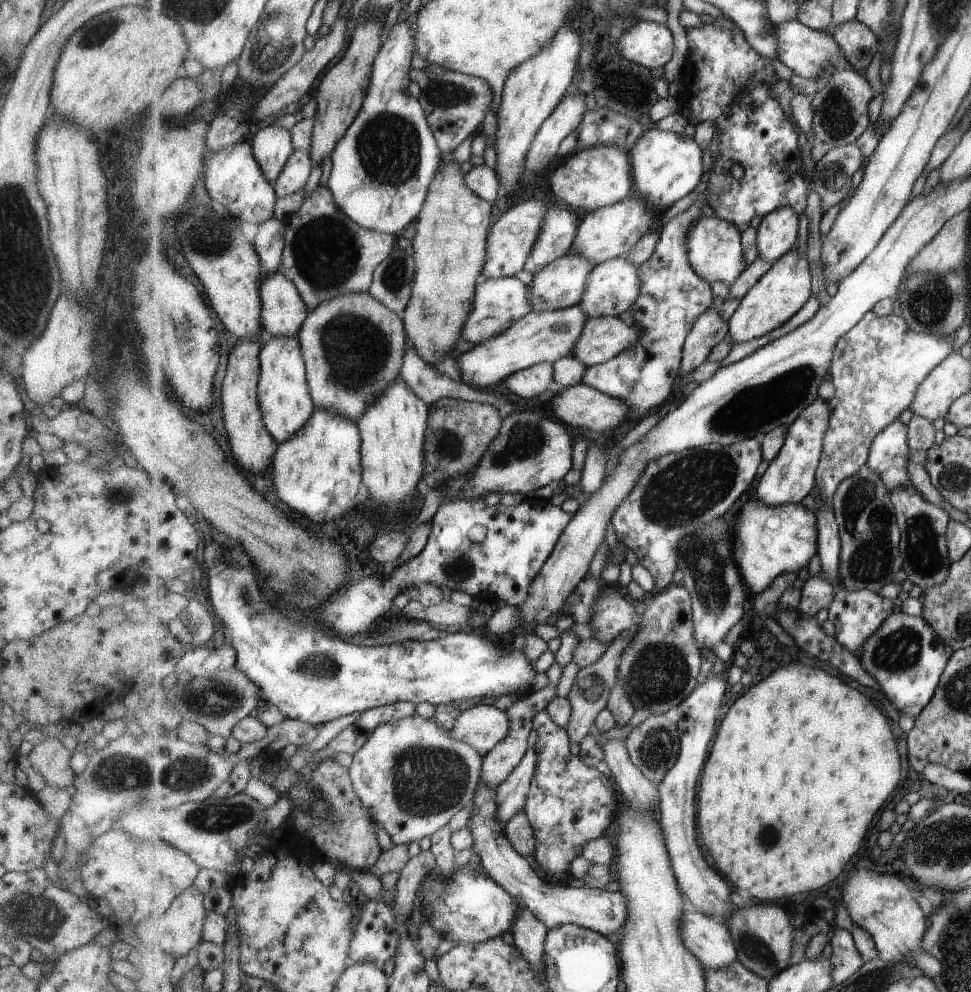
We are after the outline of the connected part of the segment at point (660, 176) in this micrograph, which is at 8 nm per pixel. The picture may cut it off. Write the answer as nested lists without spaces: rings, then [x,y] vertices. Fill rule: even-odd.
[[[653,128],[644,132],[644,136],[630,150],[635,166],[635,189],[637,197],[647,200],[649,207],[660,211],[668,209],[677,200],[685,198],[697,188],[703,172],[703,146],[695,140],[695,136],[685,136],[683,133],[663,132]]]

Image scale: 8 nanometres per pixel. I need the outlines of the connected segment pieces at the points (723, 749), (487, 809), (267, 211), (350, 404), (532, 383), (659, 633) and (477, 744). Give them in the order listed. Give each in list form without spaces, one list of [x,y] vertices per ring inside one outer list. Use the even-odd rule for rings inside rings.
[[[801,662],[787,664],[773,672],[769,678],[738,697],[723,718],[706,766],[703,768],[701,792],[699,792],[699,828],[709,852],[715,858],[715,866],[723,872],[737,888],[751,890],[753,898],[763,904],[779,904],[781,898],[799,892],[809,892],[833,882],[847,866],[847,862],[859,852],[867,830],[875,816],[901,782],[901,756],[897,750],[897,738],[887,716],[881,708],[867,698],[863,692],[849,686],[841,676],[833,676],[823,668],[813,668]]]
[[[482,780],[474,802],[470,806],[473,813],[467,827],[475,838],[474,854],[481,859],[486,874],[517,899],[519,906],[531,910],[535,917],[549,929],[573,924],[609,936],[609,934],[619,932],[625,926],[627,896],[623,892],[609,892],[609,890],[597,890],[597,888],[586,886],[571,888],[563,884],[551,884],[551,882],[545,882],[545,878],[541,878],[533,870],[531,862],[513,847],[502,829],[502,824],[498,820],[497,790],[483,786]]]
[[[237,142],[235,146],[221,148],[221,152],[217,154],[206,150],[204,167],[205,185],[209,195],[243,224],[255,230],[257,226],[274,218],[275,202],[278,199],[274,184],[268,181],[259,162],[255,160],[254,148],[249,142]]]
[[[370,291],[346,293],[323,302],[310,312],[298,338],[306,359],[308,380],[315,407],[335,411],[358,424],[375,400],[399,380],[409,340],[404,314],[397,313],[380,302]]]
[[[543,362],[508,377],[505,385],[511,393],[525,400],[533,400],[544,394],[554,382],[554,364]]]
[[[683,586],[653,592],[644,600],[643,626],[623,652],[618,678],[633,707],[647,708],[652,715],[664,715],[678,707],[697,688],[701,674],[701,650],[697,646],[693,596]]]
[[[488,701],[463,711],[451,726],[457,740],[471,744],[485,758],[511,732],[511,716]]]

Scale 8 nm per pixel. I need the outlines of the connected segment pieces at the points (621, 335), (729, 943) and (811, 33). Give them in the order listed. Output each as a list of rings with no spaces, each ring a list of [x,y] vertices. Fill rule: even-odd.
[[[617,317],[590,318],[572,355],[587,367],[593,367],[633,348],[643,338],[643,328],[635,322],[627,324]]]
[[[687,912],[687,918],[683,918],[683,940],[706,970],[721,970],[739,960],[727,924],[703,912]]]
[[[799,21],[785,22],[777,26],[777,37],[779,46],[778,59],[793,73],[804,78],[828,80],[835,71],[856,71],[865,75],[865,70],[857,69],[847,57],[842,47],[835,38],[825,31],[811,29]]]

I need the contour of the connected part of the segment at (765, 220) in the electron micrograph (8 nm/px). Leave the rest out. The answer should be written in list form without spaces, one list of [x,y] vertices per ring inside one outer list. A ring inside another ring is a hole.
[[[781,206],[758,221],[758,254],[775,261],[791,254],[799,234],[799,212],[793,206]]]

